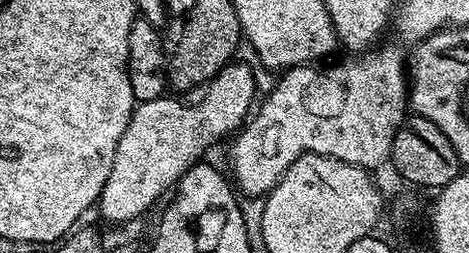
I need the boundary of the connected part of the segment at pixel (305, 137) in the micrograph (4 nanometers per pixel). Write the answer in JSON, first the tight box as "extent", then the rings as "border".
{"extent":[231,43,407,196],"border":[[[384,43],[352,57],[345,57],[349,59],[341,59],[338,63],[291,67],[278,78],[282,79],[270,89],[269,96],[262,103],[260,100],[255,114],[232,140],[231,179],[242,196],[268,195],[287,168],[301,155],[326,155],[366,169],[374,169],[389,159],[395,133],[407,118],[407,55],[395,44]]]}

